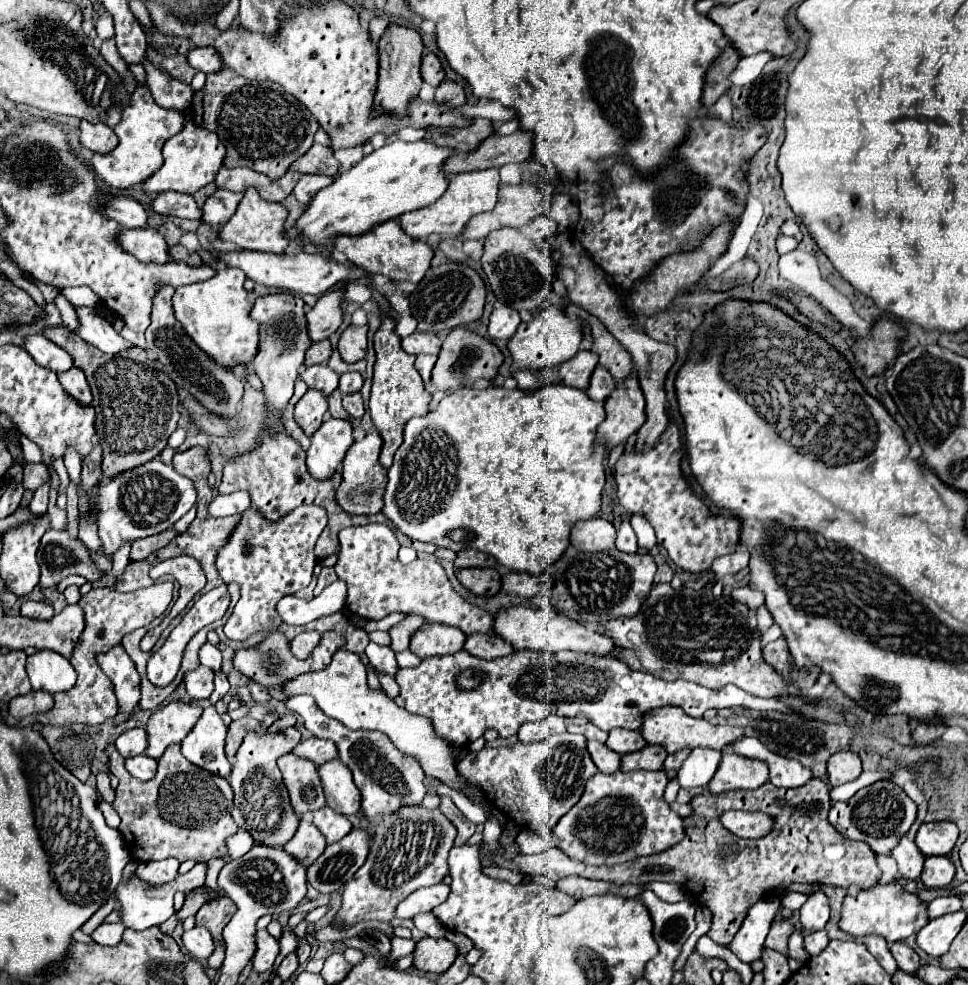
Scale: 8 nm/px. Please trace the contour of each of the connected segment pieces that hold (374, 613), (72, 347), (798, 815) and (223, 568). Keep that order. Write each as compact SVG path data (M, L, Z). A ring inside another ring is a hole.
M364 524L364 526L342 530L340 532L340 554L338 554L338 562L334 570L338 578L348 584L346 608L364 620L382 620L384 616L392 612L404 612L404 614L412 612L412 614L424 616L426 622L440 622L440 624L456 626L464 634L476 634L476 632L490 634L492 632L492 616L486 610L478 608L476 604L470 604L468 600L464 600L458 592L454 592L444 568L436 560L418 558L410 564L402 564L398 560L398 540L386 524Z
M48 328L44 332L44 336L48 340L52 340L54 344L58 344L60 348L64 348L72 358L76 368L80 368L86 374L86 380L90 384L92 390L92 408L96 410L96 436L100 438L100 446L102 446L102 472L106 478L114 478L126 470L138 468L146 462L150 462L152 458L156 458L168 444L170 434L176 430L178 426L178 388L176 384L164 376L164 372L160 372L156 368L156 364L152 360L148 360L146 352L142 348L130 348L126 352L120 352L118 356L106 356L104 352L98 352L98 348L94 348L92 344L86 344L84 340L78 340L78 334L70 332L68 328Z
M812 778L808 784L798 788L776 788L766 782L756 790L728 790L722 794L698 794L692 798L690 806L694 814L686 820L686 836L676 848L670 848L662 854L654 854L648 858L636 858L632 862L624 862L618 866L586 866L584 862L570 860L562 850L548 848L536 856L516 856L512 860L504 858L504 848L514 842L518 828L514 831L503 831L500 837L500 850L496 862L502 868L520 870L528 876L544 874L550 880L562 880L566 876L582 876L590 880L604 880L616 886L622 884L648 884L654 880L660 882L676 882L686 888L688 896L698 904L710 908L712 912L712 928L708 936L720 944L728 946L742 926L746 912L752 904L756 904L764 894L772 890L782 892L786 886L798 884L832 884L844 886L858 884L860 888L870 888L878 884L880 870L876 866L876 854L864 844L850 838L844 838L830 822L830 796L828 786L820 778ZM728 810L762 810L774 816L774 832L764 836L762 840L738 840L730 836L718 824L718 816Z
M300 506L278 522L268 522L256 508L242 514L242 522L230 536L230 544L216 556L218 574L226 582L240 586L240 600L232 612L232 618L224 626L224 634L230 640L246 640L262 630L276 630L282 618L276 612L276 602L282 596L296 594L312 580L316 566L314 544L320 532L326 528L326 510L320 506Z

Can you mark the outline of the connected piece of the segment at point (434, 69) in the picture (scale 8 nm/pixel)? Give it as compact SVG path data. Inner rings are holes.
M428 52L422 58L422 80L432 86L438 86L444 80L444 68L434 52Z

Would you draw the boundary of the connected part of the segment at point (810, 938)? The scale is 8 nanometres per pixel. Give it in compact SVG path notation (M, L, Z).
M820 930L820 932L812 932L812 934L806 934L804 936L804 950L810 954L810 956L818 956L826 946L828 946L828 936L826 936L826 930Z

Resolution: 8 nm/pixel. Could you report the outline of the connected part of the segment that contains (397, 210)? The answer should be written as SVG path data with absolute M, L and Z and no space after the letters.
M394 140L390 144L384 144L370 156L362 158L346 174L338 176L334 184L322 188L314 196L314 200L308 204L306 212L300 216L296 224L298 236L302 236L306 242L318 244L326 244L330 238L336 238L338 234L360 236L380 222L398 218L404 212L420 210L436 202L448 186L444 164L452 154L452 148L436 146L426 140Z

